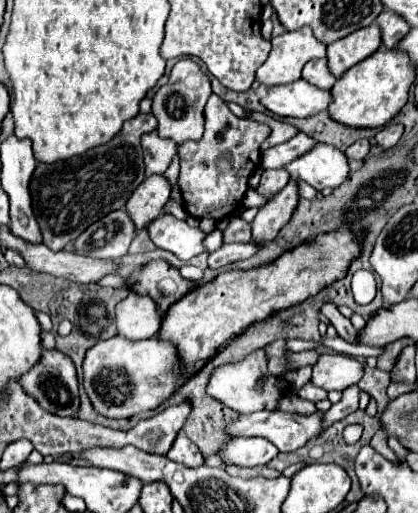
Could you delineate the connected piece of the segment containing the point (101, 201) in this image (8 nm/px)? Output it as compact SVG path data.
M139 113L137 117L133 117L131 121L123 123L123 129L107 143L95 149L89 149L85 155L81 157L71 157L69 161L63 161L59 165L43 165L39 163L33 179L31 179L31 195L33 195L33 211L37 215L41 233L43 233L43 243L51 249L51 251L61 251L67 243L75 241L81 233L83 233L83 225L91 225L95 221L99 221L99 217L105 217L111 211L123 209L123 205L127 203L127 199L131 197L131 193L141 185L141 181L145 179L145 165L143 165L143 149L141 149L141 135L155 131L157 129L157 120L150 114Z

